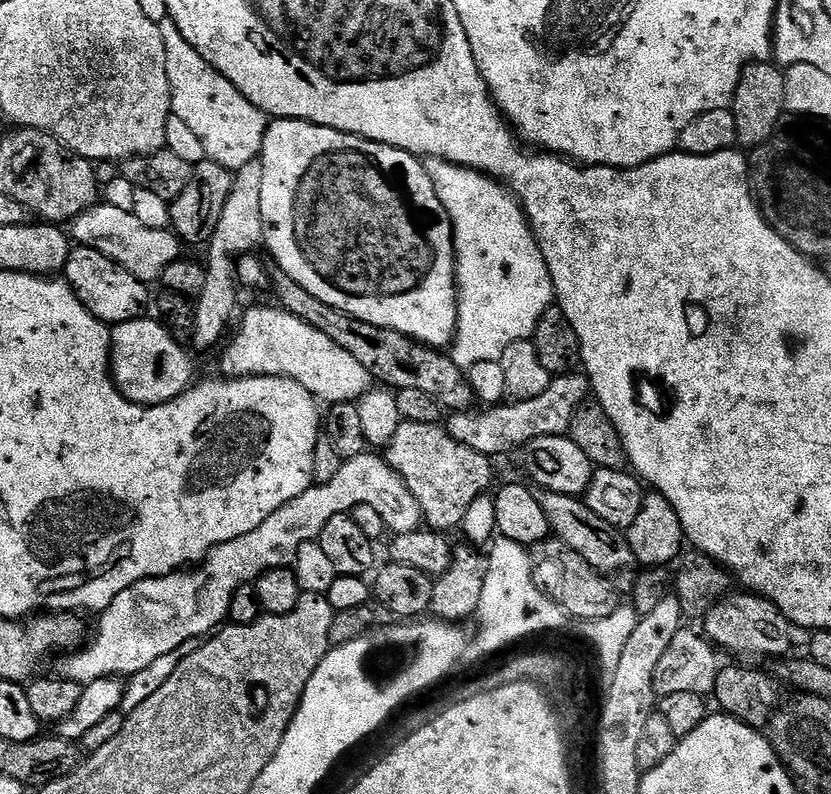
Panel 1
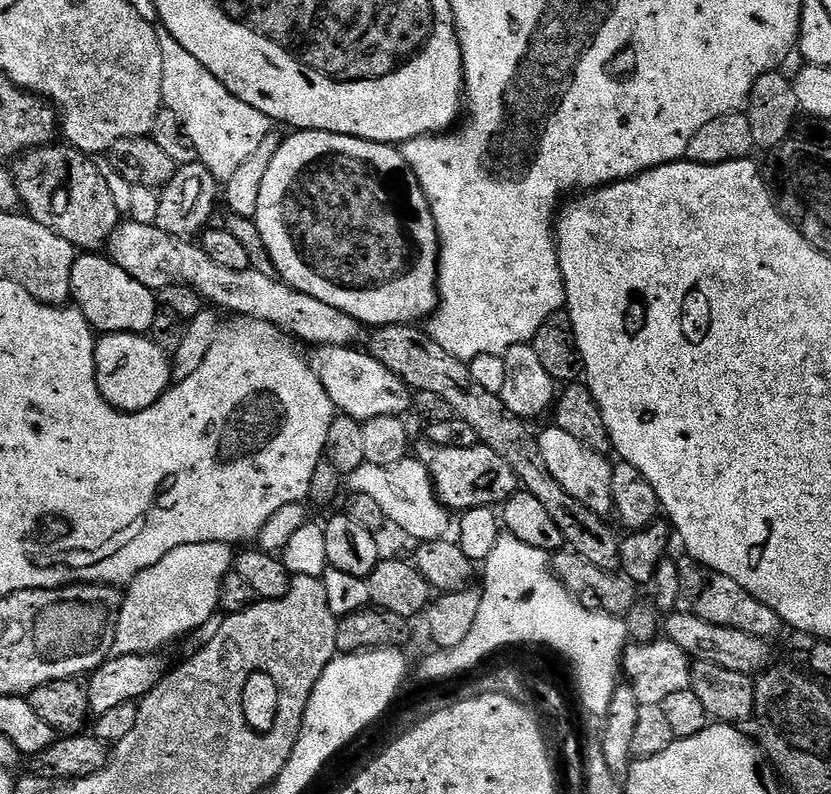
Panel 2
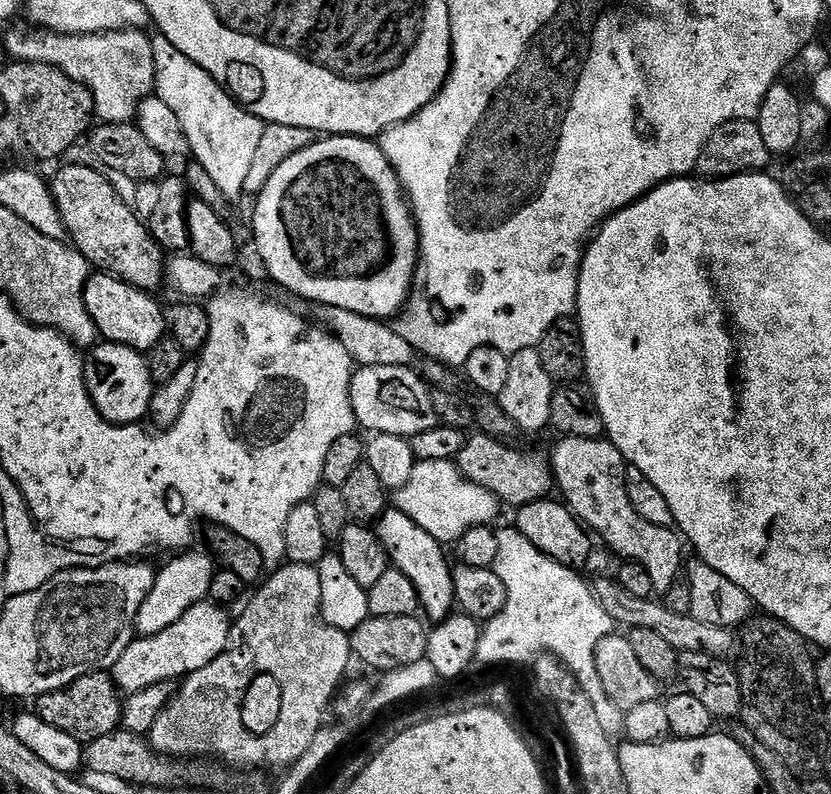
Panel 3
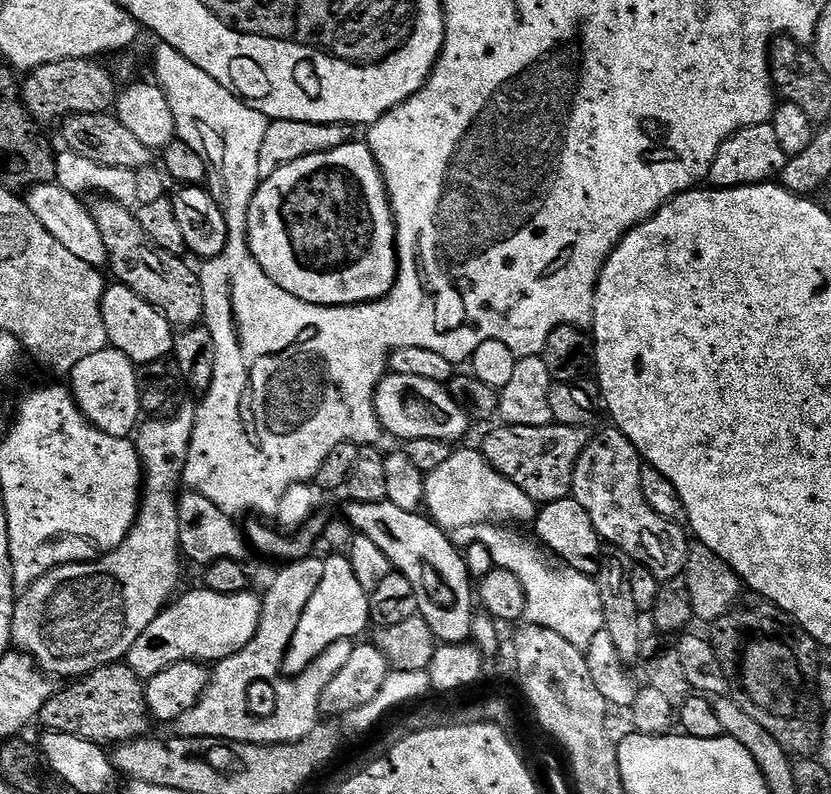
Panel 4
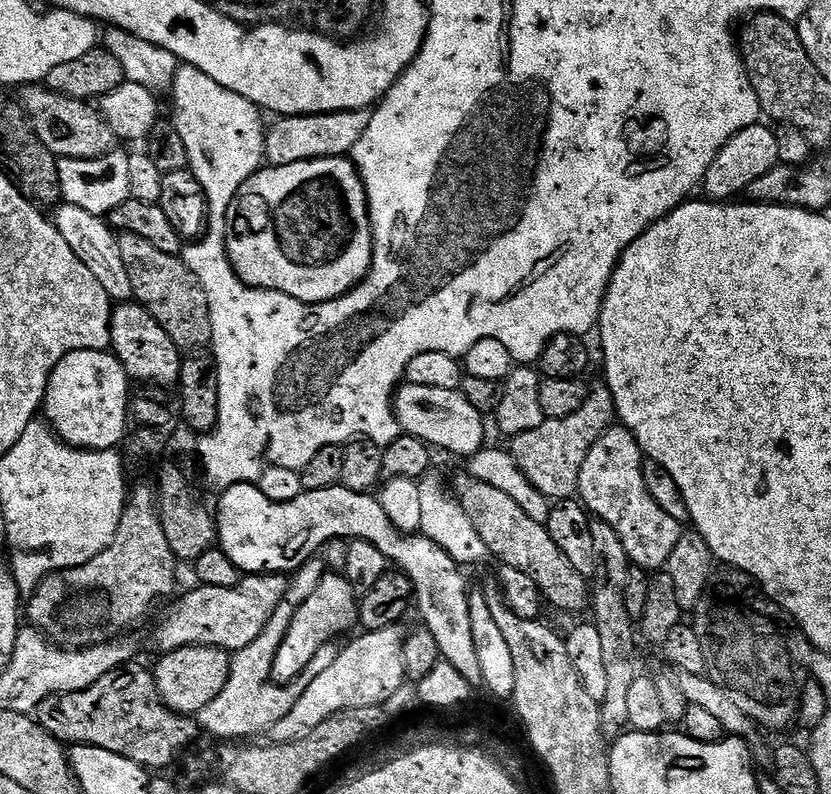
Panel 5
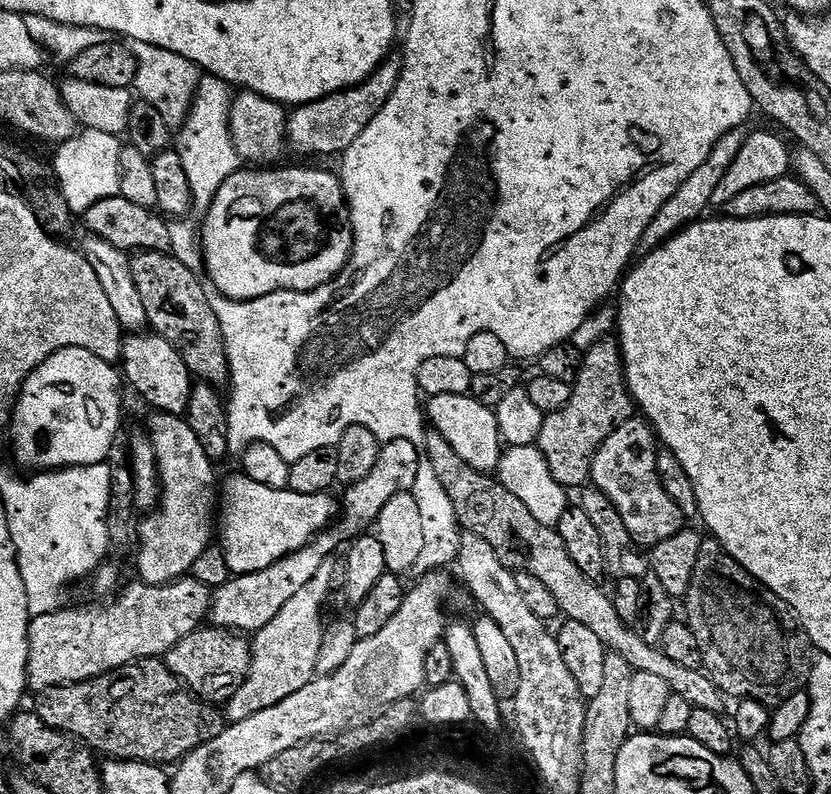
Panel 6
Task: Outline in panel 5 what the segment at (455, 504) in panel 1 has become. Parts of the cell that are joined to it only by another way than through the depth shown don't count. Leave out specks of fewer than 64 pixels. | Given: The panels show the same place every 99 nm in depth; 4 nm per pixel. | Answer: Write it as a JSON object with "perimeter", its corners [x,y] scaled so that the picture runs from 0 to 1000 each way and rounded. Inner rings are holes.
{"perimeter":[[[730,486],[714,487],[705,506],[686,526],[657,529],[644,542],[633,542],[633,547],[615,550],[614,568],[619,582],[633,597],[633,602],[645,616],[658,625],[661,631],[687,630],[697,621],[700,582],[705,572],[742,533],[741,508]]]}

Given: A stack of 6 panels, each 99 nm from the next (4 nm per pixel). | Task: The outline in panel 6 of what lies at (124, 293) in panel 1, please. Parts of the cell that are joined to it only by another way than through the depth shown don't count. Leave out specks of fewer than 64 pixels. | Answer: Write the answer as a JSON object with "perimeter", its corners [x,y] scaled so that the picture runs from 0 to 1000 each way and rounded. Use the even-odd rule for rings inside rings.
{"perimeter":[[[187,421],[150,422],[143,457],[149,458],[147,474],[153,487],[155,484],[183,516],[206,524],[221,524],[225,520],[233,475],[224,456],[219,456],[219,446],[214,446],[214,441],[209,441],[200,426]]]}

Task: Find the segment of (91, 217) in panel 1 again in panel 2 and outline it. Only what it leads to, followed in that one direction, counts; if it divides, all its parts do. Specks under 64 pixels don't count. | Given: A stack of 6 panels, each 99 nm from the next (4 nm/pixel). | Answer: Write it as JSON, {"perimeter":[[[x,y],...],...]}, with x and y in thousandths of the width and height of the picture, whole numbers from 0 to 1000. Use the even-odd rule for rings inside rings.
{"perimeter":[[[146,280],[130,302],[128,317],[138,332],[152,340],[152,345],[166,350],[171,360],[191,365],[223,358],[238,365],[252,384],[261,383],[255,384],[261,389],[271,388],[279,393],[274,395],[327,408],[348,424],[367,428],[374,436],[416,438],[430,432],[436,417],[433,404],[421,401],[421,395],[412,395],[412,390],[402,390],[402,385],[392,385],[392,380],[383,380],[383,375],[373,375],[373,370],[354,365],[336,350],[320,350],[320,345],[310,345],[310,340],[302,336],[272,340],[272,335],[262,335],[262,330],[258,330],[239,306],[209,300],[209,295],[200,295],[200,290],[187,282]]]}

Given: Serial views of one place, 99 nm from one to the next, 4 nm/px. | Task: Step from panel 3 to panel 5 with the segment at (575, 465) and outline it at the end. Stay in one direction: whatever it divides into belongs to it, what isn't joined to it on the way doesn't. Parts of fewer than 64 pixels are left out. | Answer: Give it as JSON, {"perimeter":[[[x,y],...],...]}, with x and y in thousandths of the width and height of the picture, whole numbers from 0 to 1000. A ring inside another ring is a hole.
{"perimeter":[[[739,537],[724,547],[720,557],[715,557],[710,572],[705,572],[705,582],[700,582],[696,628],[716,654],[739,665],[764,714],[788,723],[803,717],[806,698],[811,698],[811,688],[816,688],[826,665],[806,652],[806,647],[801,647],[801,642],[797,642],[797,637],[782,627],[775,601],[776,583],[776,572],[761,543],[750,537]]]}

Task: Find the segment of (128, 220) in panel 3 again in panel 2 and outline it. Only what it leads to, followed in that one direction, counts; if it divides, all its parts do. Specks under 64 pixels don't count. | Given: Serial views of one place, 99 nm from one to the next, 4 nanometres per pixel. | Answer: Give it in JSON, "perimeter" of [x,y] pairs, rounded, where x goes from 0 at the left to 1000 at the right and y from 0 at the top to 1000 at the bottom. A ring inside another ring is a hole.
{"perimeter":[[[72,179],[40,186],[18,203],[17,220],[24,253],[32,271],[55,285],[55,290],[65,290],[70,300],[79,300],[79,305],[84,305],[93,315],[124,314],[134,301],[137,288],[147,280],[147,270],[137,259],[137,244],[132,244],[132,234],[128,234],[128,224],[123,224],[119,205],[110,195],[99,193],[93,186],[78,184]]]}

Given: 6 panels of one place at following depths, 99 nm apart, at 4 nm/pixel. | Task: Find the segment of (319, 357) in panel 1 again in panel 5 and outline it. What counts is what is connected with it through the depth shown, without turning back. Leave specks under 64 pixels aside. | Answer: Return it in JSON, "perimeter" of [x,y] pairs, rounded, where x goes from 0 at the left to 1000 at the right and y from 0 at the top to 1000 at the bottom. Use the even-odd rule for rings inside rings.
{"perimeter":[[[486,481],[477,490],[474,513],[481,539],[490,548],[509,554],[521,565],[535,564],[549,574],[567,577],[584,563],[584,525],[575,516],[570,516],[566,506],[561,506],[557,492],[527,491],[523,486],[498,486]]]}

